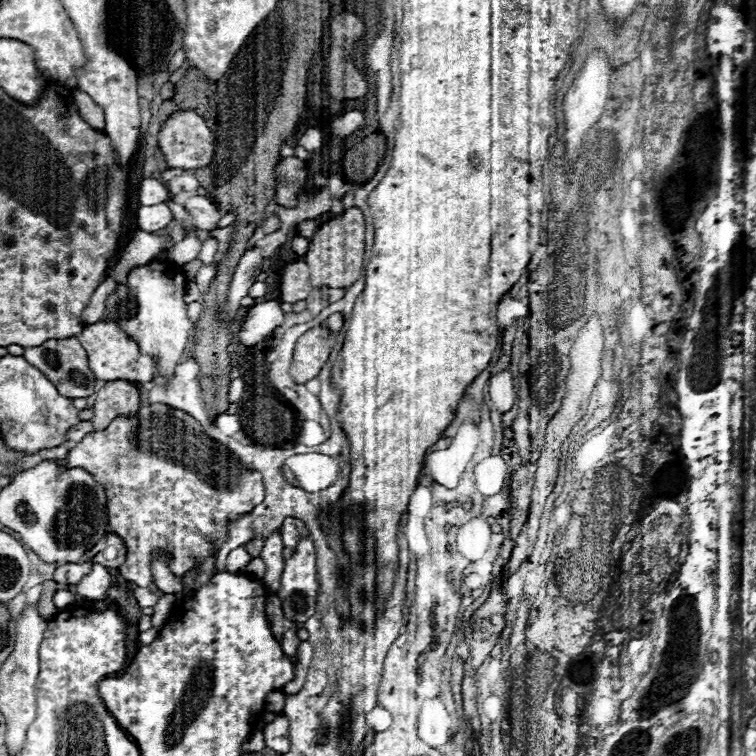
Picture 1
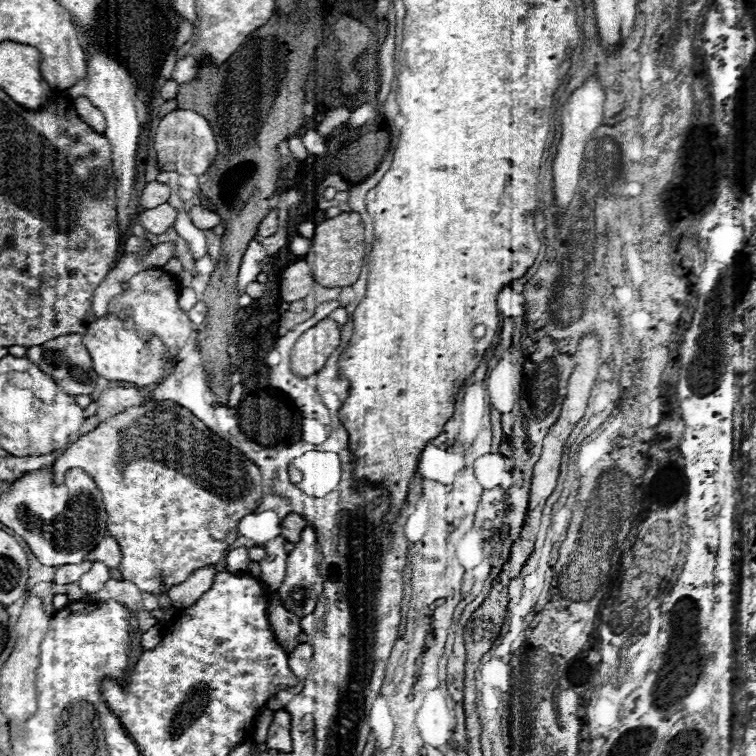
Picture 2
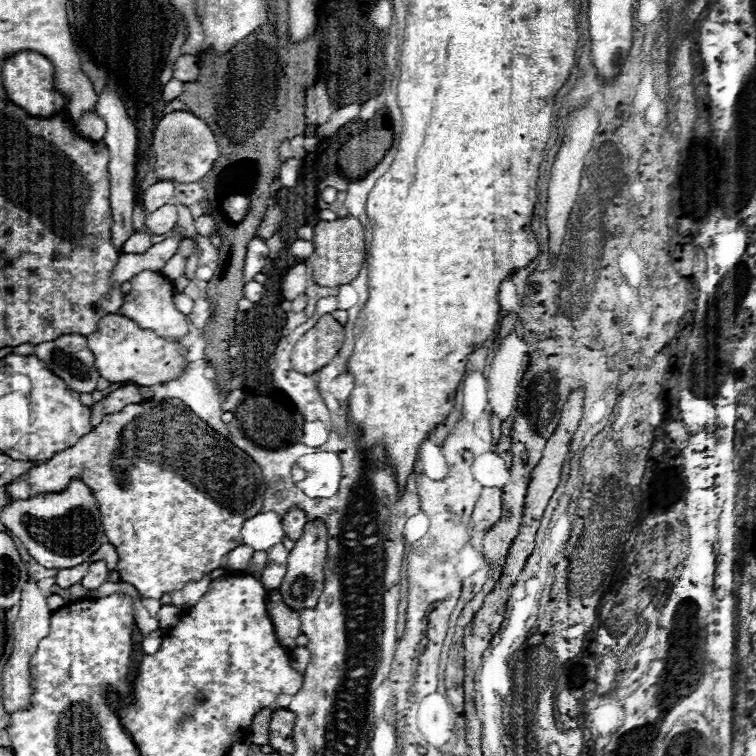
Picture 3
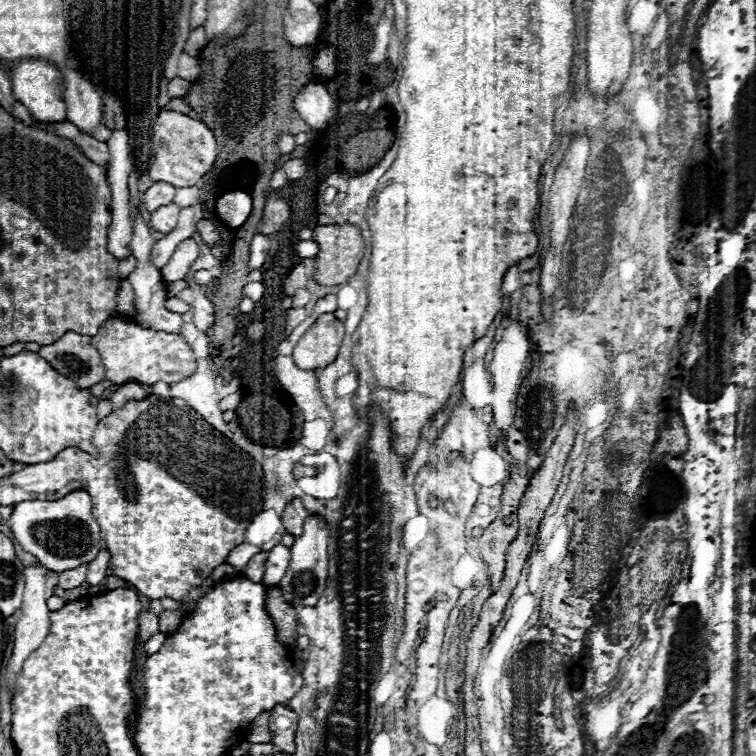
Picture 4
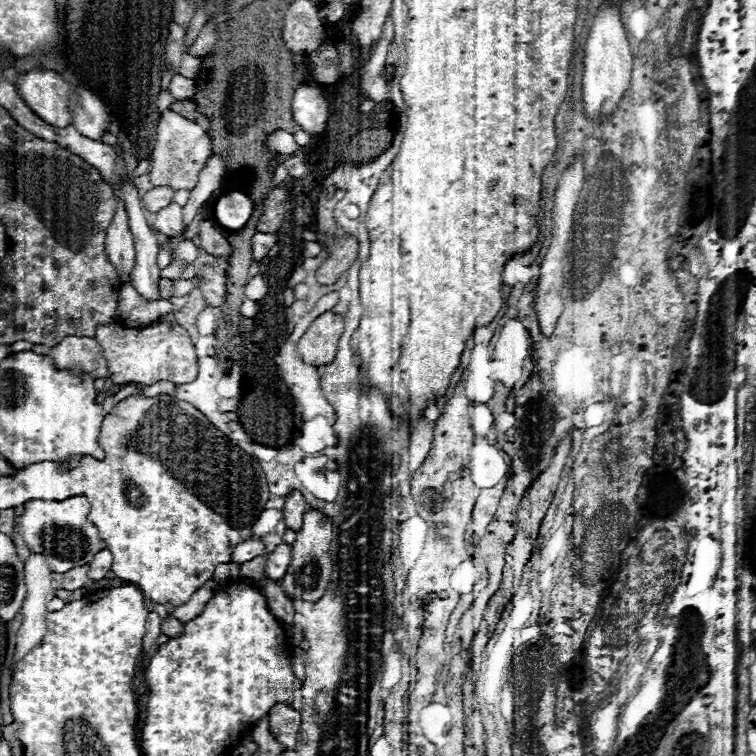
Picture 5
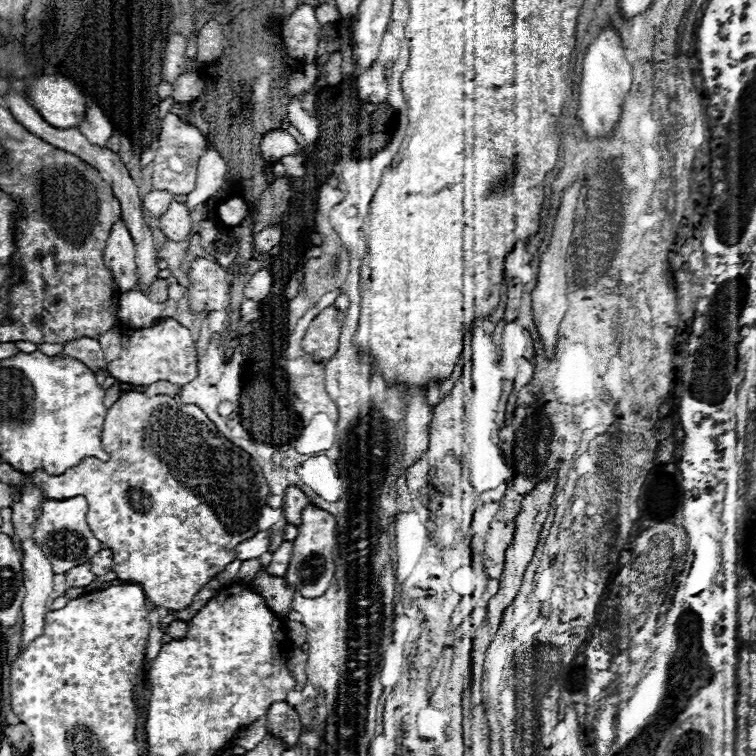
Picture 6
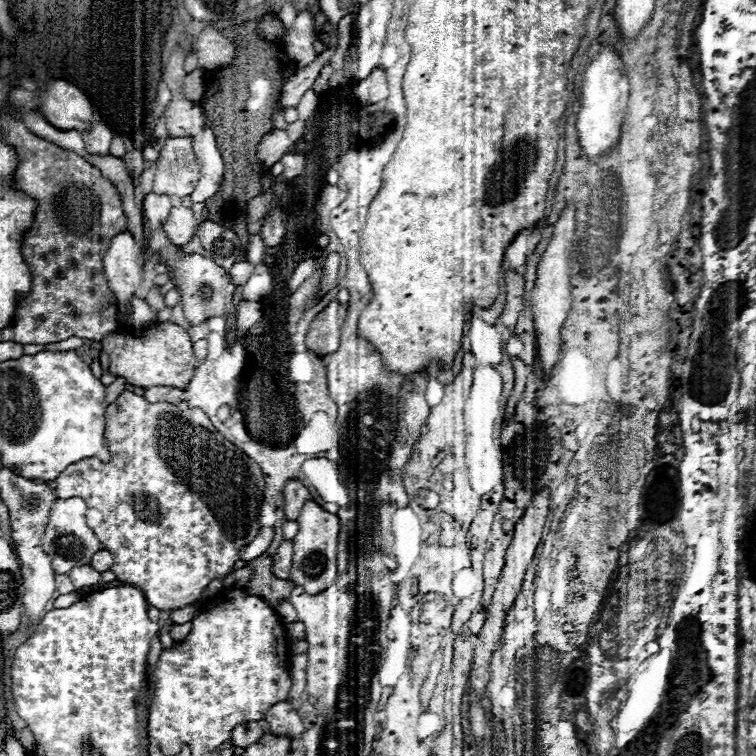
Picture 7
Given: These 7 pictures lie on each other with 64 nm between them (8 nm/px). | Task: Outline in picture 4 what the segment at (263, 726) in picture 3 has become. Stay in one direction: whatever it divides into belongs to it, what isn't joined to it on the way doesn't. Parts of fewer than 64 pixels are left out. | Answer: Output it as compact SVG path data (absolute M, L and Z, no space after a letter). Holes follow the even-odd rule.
M265 711L256 716L256 720L252 722L252 728L250 728L250 736L248 740L252 743L271 743L272 734L269 730L269 716L270 711Z

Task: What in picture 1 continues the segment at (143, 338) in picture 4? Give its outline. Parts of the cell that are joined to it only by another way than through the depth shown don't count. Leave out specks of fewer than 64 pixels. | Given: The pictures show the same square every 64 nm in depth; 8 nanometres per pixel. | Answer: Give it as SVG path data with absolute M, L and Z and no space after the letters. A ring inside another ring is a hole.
M96 322L84 326L78 334L80 344L88 352L88 362L98 380L132 380L132 382L150 382L156 374L156 364L150 356L142 356L138 352L138 344L120 332L114 322Z

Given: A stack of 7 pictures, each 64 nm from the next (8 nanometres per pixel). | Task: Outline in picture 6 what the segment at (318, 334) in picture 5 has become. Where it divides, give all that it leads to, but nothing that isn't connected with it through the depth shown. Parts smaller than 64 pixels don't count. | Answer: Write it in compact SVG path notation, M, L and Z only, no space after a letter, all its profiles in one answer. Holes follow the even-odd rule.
M326 308L316 320L312 320L302 340L302 348L314 362L326 362L336 354L342 322L344 312L336 308Z

